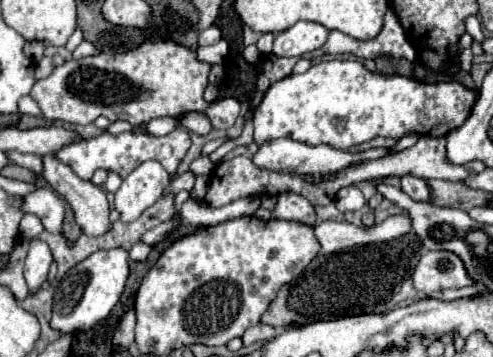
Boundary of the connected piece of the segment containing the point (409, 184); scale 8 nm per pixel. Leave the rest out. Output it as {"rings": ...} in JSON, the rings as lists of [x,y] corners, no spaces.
{"rings":[[[405,174],[405,176],[401,176],[401,188],[413,200],[419,200],[419,202],[427,202],[429,200],[429,188],[427,188],[423,178],[417,178],[413,174]]]}

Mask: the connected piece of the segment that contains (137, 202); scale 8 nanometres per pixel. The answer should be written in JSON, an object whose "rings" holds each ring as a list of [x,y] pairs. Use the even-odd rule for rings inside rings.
{"rings":[[[155,160],[137,166],[115,192],[115,208],[121,212],[123,222],[137,220],[143,210],[153,206],[169,184],[169,174]]]}

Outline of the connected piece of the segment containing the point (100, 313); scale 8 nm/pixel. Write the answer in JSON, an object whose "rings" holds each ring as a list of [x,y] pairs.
{"rings":[[[121,248],[115,250],[99,250],[93,252],[89,258],[73,266],[59,282],[53,298],[53,318],[51,328],[59,332],[81,332],[89,330],[97,322],[105,320],[113,306],[119,302],[125,282],[129,276],[127,252]]]}

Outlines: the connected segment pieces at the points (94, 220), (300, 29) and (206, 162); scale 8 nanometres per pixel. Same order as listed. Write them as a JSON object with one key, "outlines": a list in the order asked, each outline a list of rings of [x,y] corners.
{"outlines":[[[[47,154],[43,156],[43,172],[41,176],[51,184],[51,188],[63,196],[71,208],[73,208],[73,214],[75,214],[75,222],[81,226],[81,230],[87,234],[87,236],[103,236],[105,232],[111,230],[111,220],[109,220],[109,202],[107,202],[107,196],[105,196],[105,190],[95,186],[93,182],[89,180],[83,180],[79,178],[67,164],[63,164],[61,160],[57,160],[53,154]]],[[[301,20],[285,32],[279,32],[273,42],[273,54],[277,56],[303,56],[325,44],[329,30],[323,24]]],[[[201,156],[201,158],[197,158],[197,160],[193,160],[193,164],[189,166],[189,170],[193,172],[193,174],[211,174],[213,172],[213,164],[211,164],[211,160],[207,158],[207,156]]]]}

